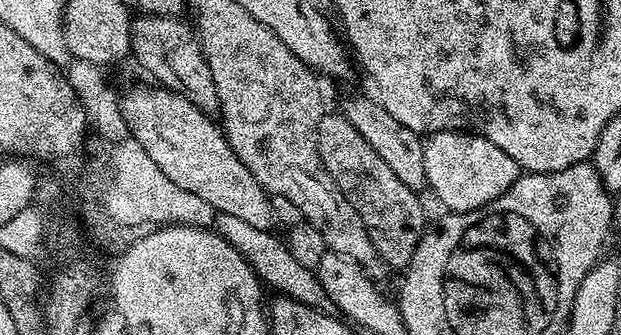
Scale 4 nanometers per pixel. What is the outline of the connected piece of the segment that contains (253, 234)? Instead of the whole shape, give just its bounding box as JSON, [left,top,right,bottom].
[213,213,339,318]

